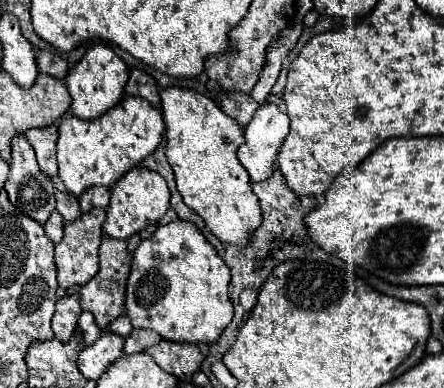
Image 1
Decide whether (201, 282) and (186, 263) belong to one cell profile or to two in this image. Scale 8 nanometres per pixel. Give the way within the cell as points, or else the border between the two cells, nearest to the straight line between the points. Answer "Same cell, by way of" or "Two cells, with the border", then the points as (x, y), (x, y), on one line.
Same cell, by way of (189, 273)

